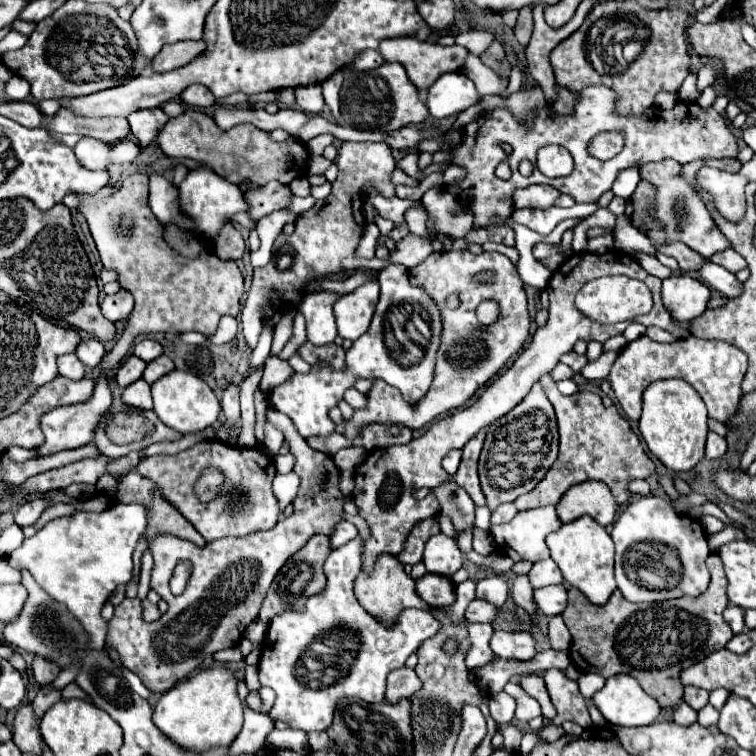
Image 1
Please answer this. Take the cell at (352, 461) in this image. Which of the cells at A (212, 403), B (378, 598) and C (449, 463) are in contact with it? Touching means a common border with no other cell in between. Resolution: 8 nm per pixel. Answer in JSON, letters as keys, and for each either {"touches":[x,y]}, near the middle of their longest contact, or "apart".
{"A":"apart","B":"apart","C":"apart"}

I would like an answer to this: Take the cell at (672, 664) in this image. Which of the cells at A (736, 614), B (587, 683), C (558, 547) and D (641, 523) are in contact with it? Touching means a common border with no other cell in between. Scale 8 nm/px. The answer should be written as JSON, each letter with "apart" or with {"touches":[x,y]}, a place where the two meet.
{"A":{"touches":[726,621]},"B":{"touches":[595,673]},"C":{"touches":[589,599]},"D":{"touches":[707,586]}}

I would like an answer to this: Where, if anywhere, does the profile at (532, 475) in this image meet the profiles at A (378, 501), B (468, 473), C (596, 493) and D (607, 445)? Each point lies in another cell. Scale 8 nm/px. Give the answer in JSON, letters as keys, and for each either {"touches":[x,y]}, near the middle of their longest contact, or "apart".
{"A":{"touches":[512,407]},"B":{"touches":[477,469]},"C":"apart","D":{"touches":[558,440]}}

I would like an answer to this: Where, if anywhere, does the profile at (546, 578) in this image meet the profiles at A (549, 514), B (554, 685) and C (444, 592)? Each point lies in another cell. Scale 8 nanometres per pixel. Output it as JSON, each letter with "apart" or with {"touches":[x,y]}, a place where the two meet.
{"A":{"touches":[541,559]},"B":"apart","C":"apart"}

